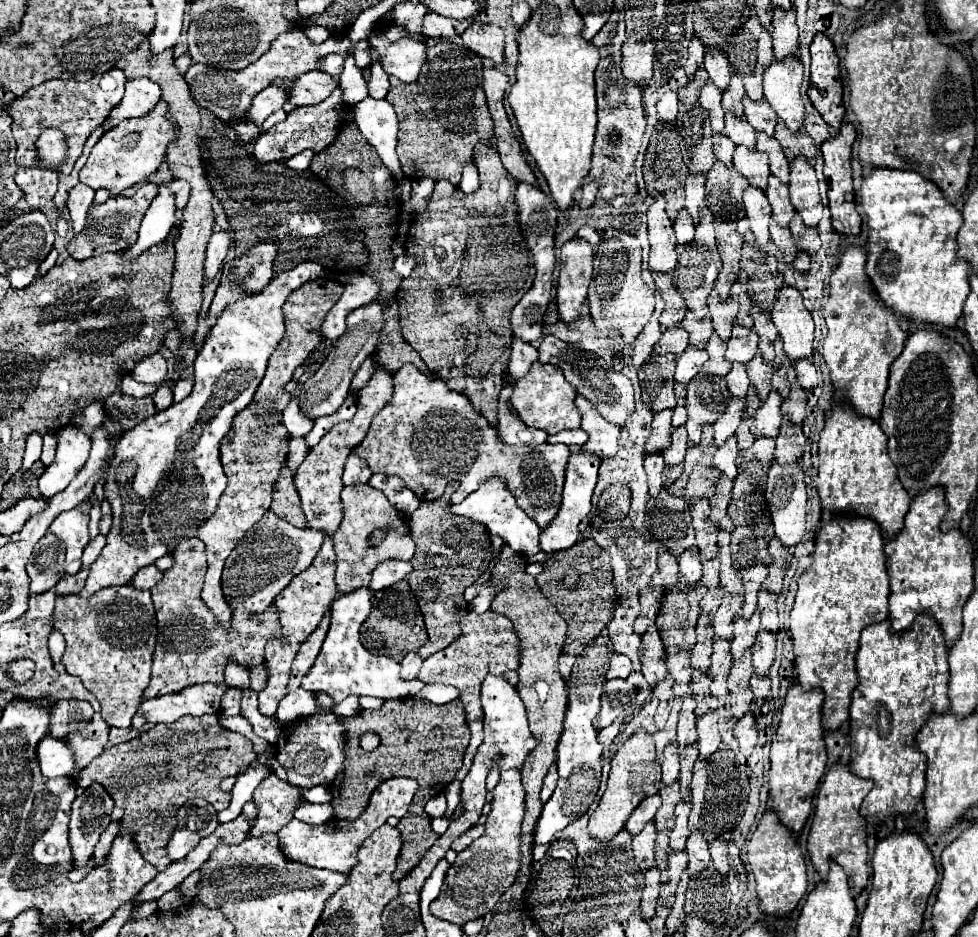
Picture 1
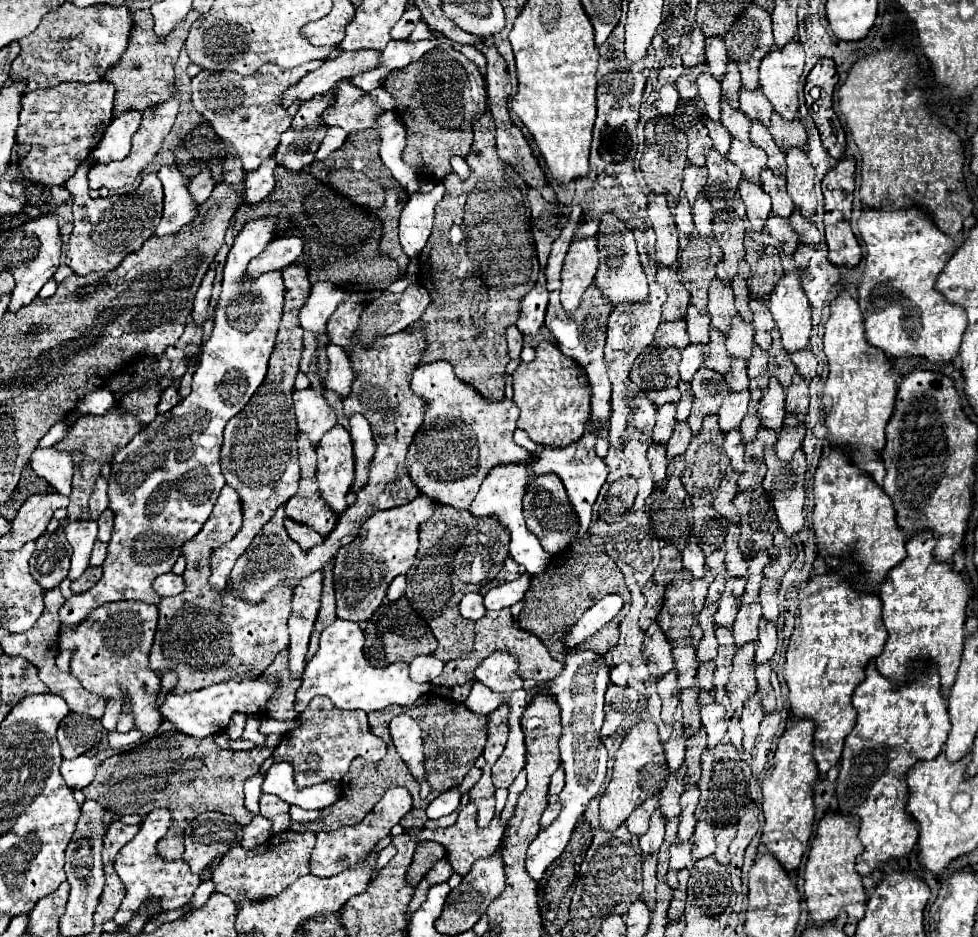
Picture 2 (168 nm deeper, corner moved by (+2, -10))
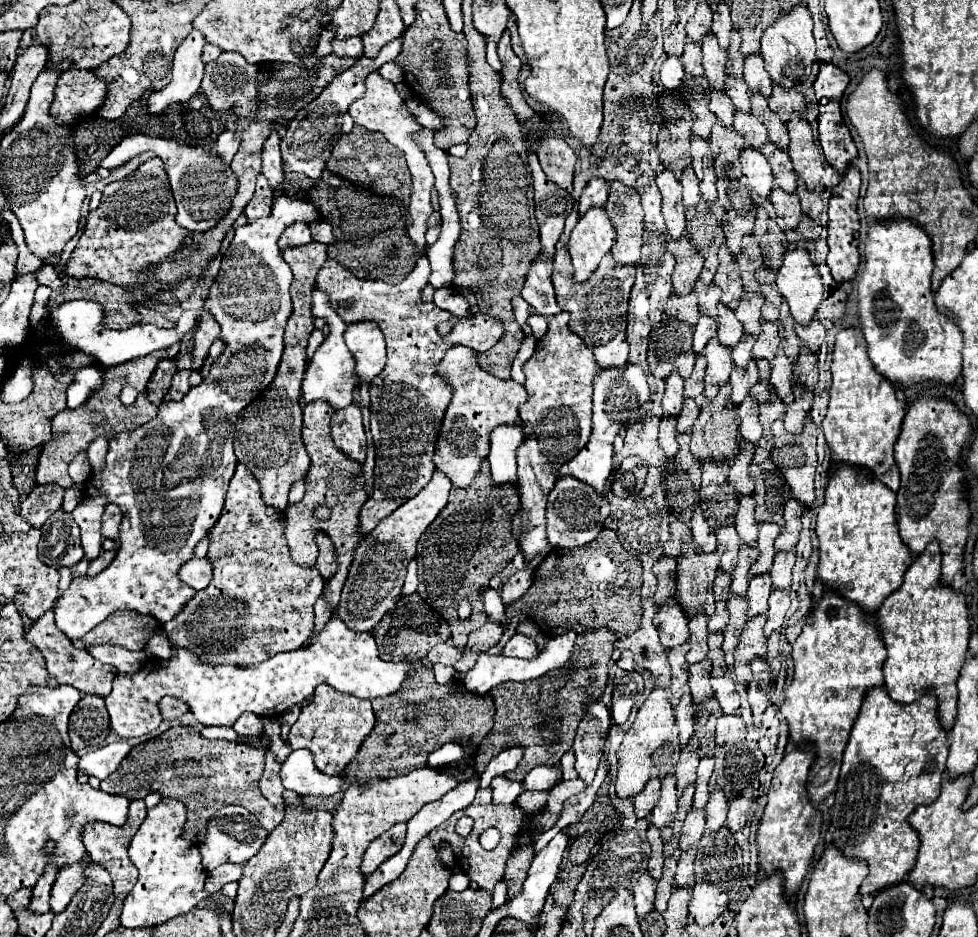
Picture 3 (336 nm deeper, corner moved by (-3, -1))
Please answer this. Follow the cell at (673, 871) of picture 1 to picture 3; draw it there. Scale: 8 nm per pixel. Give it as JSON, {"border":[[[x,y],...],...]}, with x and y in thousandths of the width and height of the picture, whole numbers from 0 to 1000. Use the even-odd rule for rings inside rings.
{"border":[[[707,863],[700,872],[700,880],[694,895],[694,906],[700,908],[707,902],[713,902],[721,885],[721,868],[717,863]]]}

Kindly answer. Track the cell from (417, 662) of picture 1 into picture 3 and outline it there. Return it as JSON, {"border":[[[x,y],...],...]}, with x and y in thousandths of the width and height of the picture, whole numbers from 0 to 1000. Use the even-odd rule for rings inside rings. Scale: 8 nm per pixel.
{"border":[[[451,686],[451,688],[445,688],[441,695],[439,695],[439,699],[437,699],[437,705],[439,708],[453,708],[453,710],[465,710],[467,708],[467,703],[471,703],[471,699],[473,699],[473,695],[471,693],[467,693],[467,691],[463,691],[463,688],[459,688],[459,686]]]}

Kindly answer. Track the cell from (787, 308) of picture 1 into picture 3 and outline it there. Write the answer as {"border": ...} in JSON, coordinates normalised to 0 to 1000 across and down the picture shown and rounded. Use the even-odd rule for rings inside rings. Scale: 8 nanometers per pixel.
{"border":[[[815,264],[801,272],[794,306],[807,323],[811,340],[825,347],[842,321],[842,300],[833,281],[827,276],[825,266]]]}

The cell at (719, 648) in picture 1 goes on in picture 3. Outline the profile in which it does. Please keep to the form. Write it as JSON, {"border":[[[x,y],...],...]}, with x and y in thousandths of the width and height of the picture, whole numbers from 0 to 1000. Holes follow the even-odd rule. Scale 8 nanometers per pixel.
{"border":[[[745,633],[745,641],[743,641],[743,648],[745,648],[745,665],[739,673],[739,695],[745,697],[745,695],[752,695],[754,686],[756,686],[756,678],[760,673],[760,667],[764,663],[764,637],[756,637],[756,635],[749,635]]]}

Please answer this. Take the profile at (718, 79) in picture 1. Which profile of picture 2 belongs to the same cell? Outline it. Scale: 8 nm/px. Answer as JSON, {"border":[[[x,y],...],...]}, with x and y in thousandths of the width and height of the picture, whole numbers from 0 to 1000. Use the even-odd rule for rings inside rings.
{"border":[[[722,41],[722,70],[732,85],[740,83],[744,60],[738,41]]]}

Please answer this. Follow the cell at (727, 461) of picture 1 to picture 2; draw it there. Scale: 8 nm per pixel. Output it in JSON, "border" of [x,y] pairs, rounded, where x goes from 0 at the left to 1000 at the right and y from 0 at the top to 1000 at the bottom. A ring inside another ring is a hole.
{"border":[[[755,457],[748,459],[748,461],[742,461],[740,482],[742,482],[742,487],[746,489],[746,497],[748,497],[753,504],[761,504],[761,499],[763,499],[763,495],[761,495],[761,474],[759,474],[759,470],[757,470]]]}

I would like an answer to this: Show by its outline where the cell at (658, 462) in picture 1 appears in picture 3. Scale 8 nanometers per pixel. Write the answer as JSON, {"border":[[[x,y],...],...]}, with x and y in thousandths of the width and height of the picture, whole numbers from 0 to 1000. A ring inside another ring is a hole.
{"border":[[[678,446],[674,457],[674,474],[678,475],[678,479],[680,479],[680,483],[684,488],[690,488],[693,482],[692,461],[690,458],[692,449],[689,446]]]}

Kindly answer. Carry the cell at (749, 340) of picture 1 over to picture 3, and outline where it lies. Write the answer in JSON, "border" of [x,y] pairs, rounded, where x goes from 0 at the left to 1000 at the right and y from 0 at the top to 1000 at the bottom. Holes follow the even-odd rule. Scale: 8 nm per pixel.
{"border":[[[778,311],[772,313],[762,313],[758,317],[756,328],[752,330],[754,340],[760,345],[762,353],[768,358],[776,358],[778,353],[778,326],[780,326],[782,317]]]}

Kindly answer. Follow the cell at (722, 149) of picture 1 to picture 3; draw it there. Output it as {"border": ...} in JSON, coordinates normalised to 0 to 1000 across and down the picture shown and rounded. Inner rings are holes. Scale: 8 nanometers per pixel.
{"border":[[[727,97],[727,118],[733,123],[733,127],[741,133],[741,136],[747,136],[749,133],[749,121],[752,121],[752,114],[745,106],[743,99],[739,97]]]}

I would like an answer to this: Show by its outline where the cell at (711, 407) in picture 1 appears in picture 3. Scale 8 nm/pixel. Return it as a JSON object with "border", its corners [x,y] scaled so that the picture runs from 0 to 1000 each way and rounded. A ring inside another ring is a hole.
{"border":[[[729,360],[721,368],[719,379],[725,387],[723,400],[721,400],[721,419],[719,422],[729,426],[735,419],[735,413],[745,407],[745,398],[749,394],[749,383],[747,383],[747,375],[743,375],[743,370],[739,370],[733,360]]]}

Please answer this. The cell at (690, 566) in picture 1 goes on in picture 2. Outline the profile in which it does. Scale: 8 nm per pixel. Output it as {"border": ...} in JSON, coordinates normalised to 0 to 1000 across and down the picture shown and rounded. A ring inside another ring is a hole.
{"border":[[[706,578],[699,585],[697,600],[699,600],[699,606],[708,610],[710,617],[718,617],[720,615],[720,591],[716,589],[716,585],[710,578]]]}

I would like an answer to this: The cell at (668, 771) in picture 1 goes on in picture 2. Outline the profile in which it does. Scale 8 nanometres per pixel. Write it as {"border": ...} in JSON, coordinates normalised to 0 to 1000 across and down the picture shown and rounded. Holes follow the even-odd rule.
{"border":[[[691,771],[689,773],[689,781],[681,794],[681,813],[683,813],[683,820],[685,824],[689,826],[697,813],[699,813],[699,798],[701,798],[701,788],[699,788],[699,781],[697,781],[697,773]]]}

